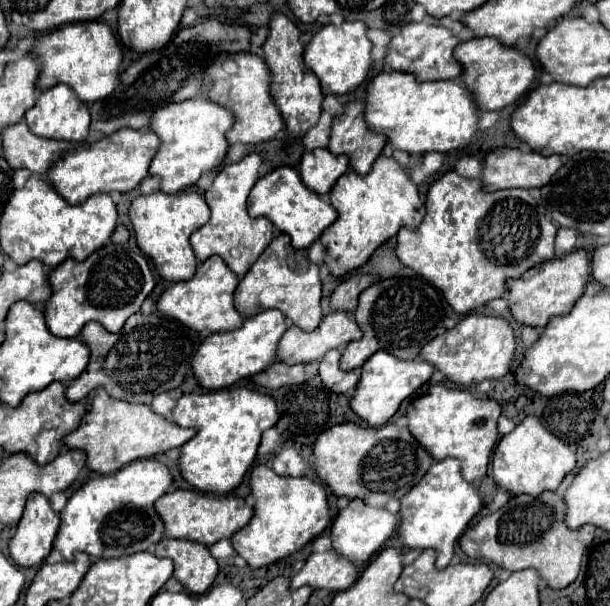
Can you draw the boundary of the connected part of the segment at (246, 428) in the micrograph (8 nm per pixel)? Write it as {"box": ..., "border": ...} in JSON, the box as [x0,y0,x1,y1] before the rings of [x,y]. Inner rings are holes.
{"box":[172,387,278,495],"border":[[[228,387],[182,395],[172,411],[172,421],[178,427],[196,429],[196,435],[180,447],[178,469],[182,479],[202,493],[226,495],[240,485],[244,473],[254,463],[262,431],[278,421],[278,409],[270,395],[246,387]]]}

